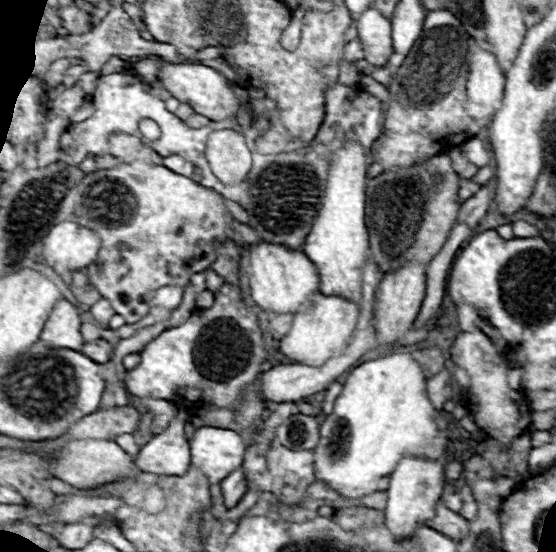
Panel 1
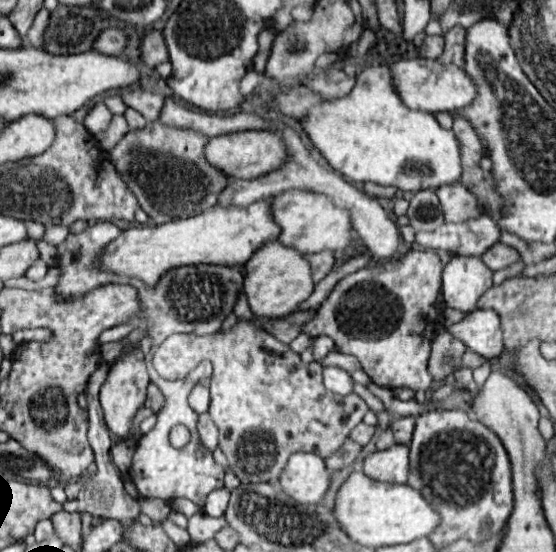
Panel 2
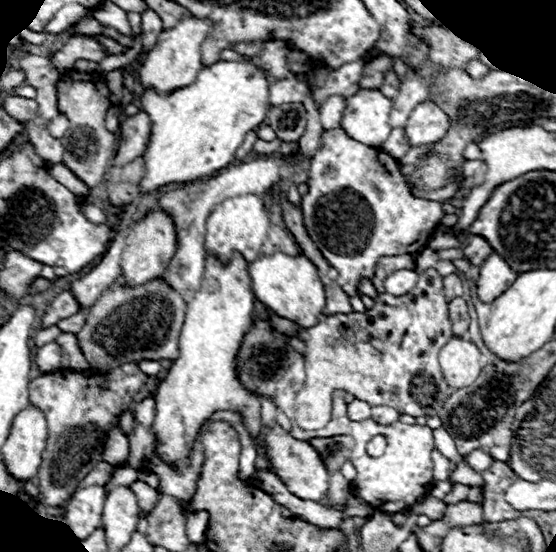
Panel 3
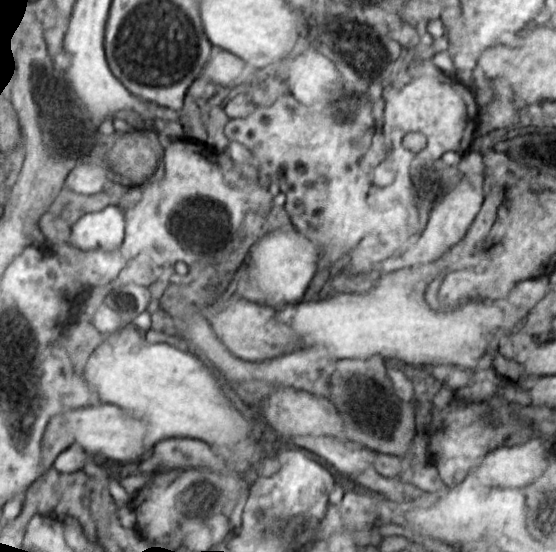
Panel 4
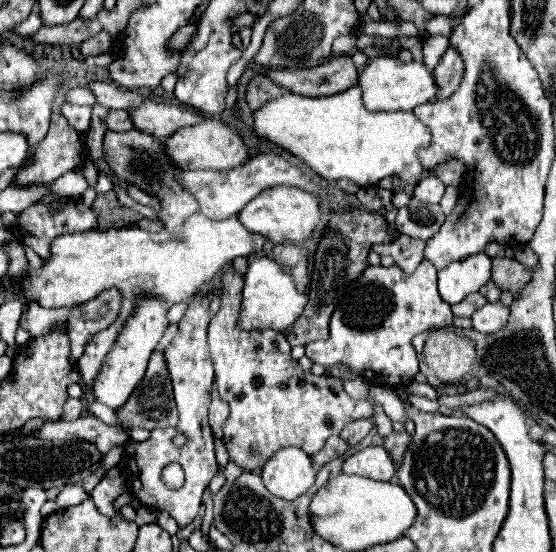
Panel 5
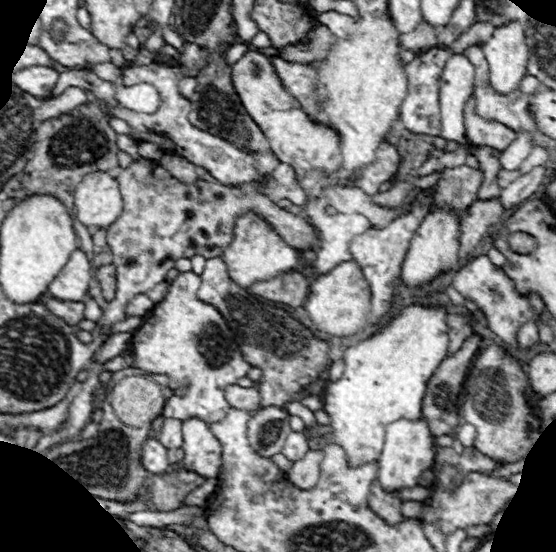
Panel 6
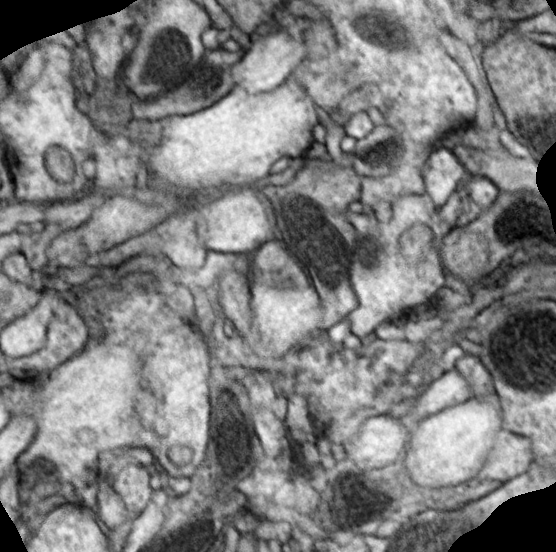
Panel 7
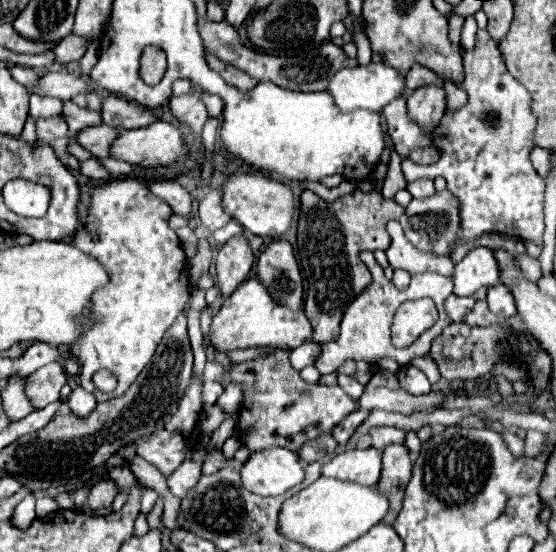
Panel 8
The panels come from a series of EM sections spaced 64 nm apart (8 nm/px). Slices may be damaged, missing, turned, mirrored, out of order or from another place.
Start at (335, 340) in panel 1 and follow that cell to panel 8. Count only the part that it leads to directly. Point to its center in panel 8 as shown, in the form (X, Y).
(264, 208)

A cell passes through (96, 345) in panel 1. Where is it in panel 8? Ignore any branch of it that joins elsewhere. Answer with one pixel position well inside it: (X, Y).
(397, 465)

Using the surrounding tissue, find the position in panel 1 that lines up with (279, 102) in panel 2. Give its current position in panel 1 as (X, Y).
(441, 330)

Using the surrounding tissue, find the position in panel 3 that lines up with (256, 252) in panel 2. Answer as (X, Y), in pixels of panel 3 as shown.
(248, 283)

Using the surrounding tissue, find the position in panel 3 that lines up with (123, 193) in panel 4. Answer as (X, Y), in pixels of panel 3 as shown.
(397, 152)

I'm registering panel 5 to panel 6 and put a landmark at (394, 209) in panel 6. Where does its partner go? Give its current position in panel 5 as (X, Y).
(169, 198)

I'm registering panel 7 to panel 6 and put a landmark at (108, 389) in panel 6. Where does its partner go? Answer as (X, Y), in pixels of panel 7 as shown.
(482, 278)

